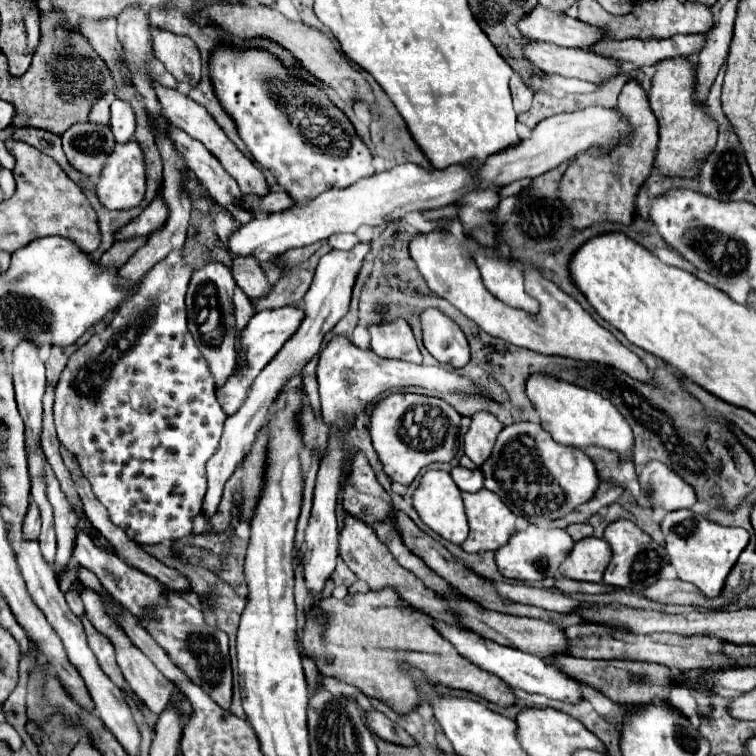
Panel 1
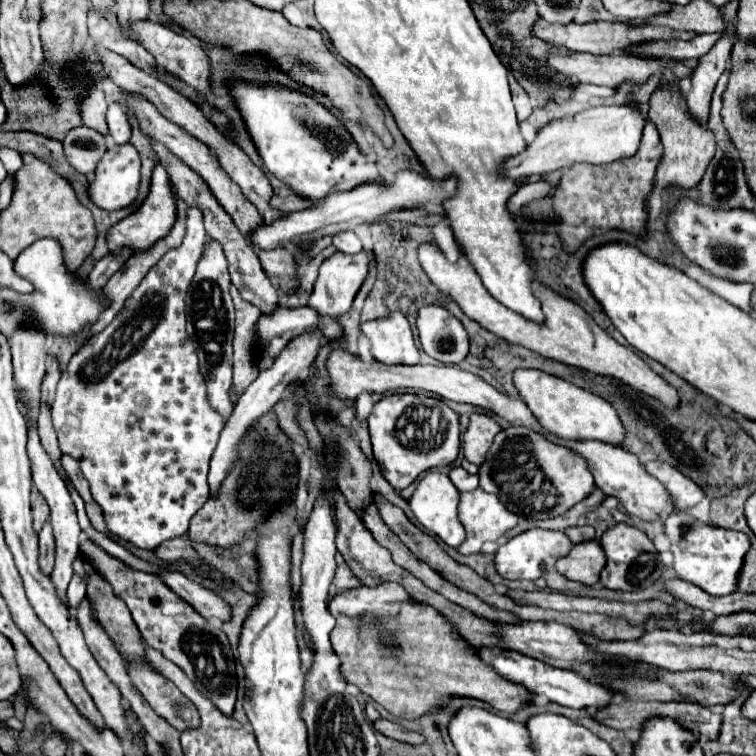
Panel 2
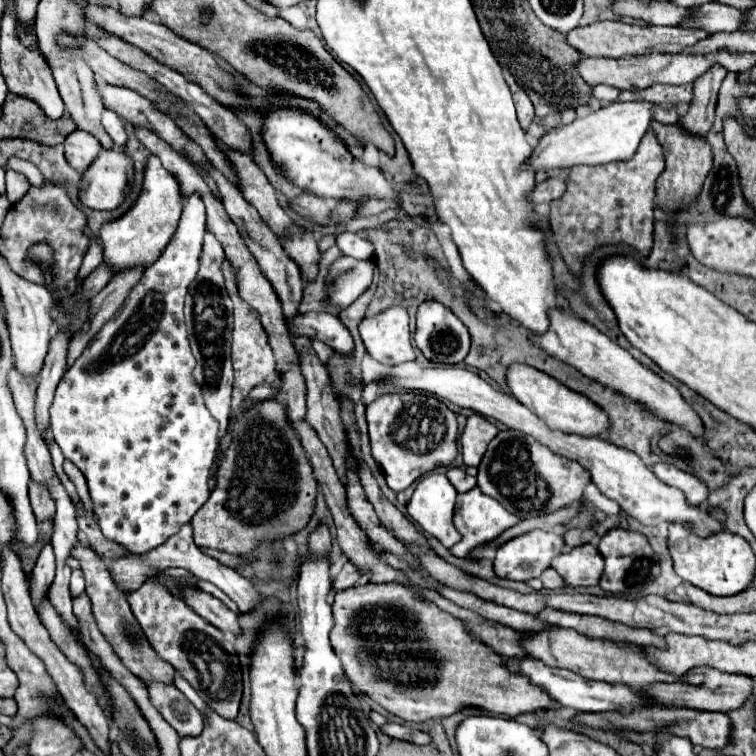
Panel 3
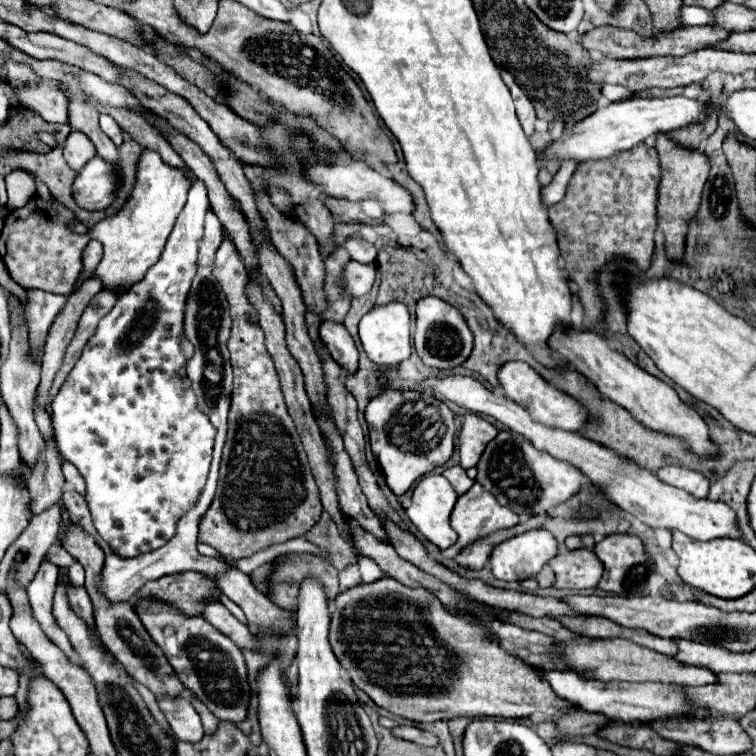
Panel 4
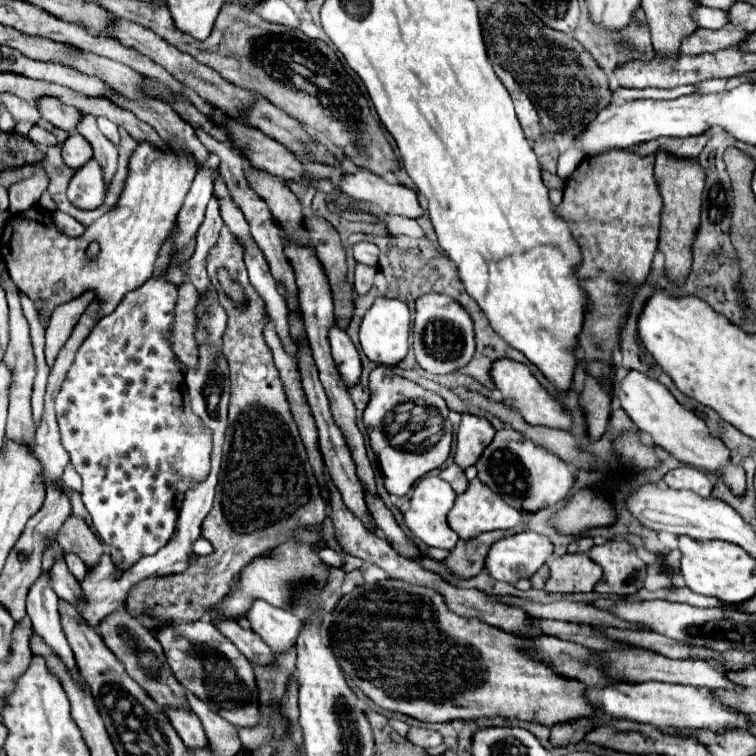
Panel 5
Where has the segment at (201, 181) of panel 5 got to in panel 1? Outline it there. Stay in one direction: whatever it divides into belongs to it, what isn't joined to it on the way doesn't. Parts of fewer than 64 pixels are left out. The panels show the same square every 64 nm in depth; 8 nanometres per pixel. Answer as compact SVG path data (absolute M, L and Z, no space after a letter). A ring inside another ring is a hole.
M170 252L162 262L158 262L140 282L140 292L128 300L128 304L122 304L112 320L112 324L106 326L104 332L94 334L84 346L80 346L68 360L64 372L60 374L58 386L56 386L56 400L54 400L54 424L58 430L58 440L60 444L72 452L78 462L82 474L90 480L94 496L106 506L108 516L114 526L122 528L130 540L136 544L160 544L160 542L174 542L180 538L190 536L192 532L192 520L194 516L202 510L204 502L204 492L206 492L206 462L208 458L216 452L222 428L224 428L224 412L220 404L216 402L216 390L214 390L214 380L208 370L206 360L200 356L188 328L186 328L186 306L184 306L184 296L186 288L192 276L192 266L186 264L182 252Z

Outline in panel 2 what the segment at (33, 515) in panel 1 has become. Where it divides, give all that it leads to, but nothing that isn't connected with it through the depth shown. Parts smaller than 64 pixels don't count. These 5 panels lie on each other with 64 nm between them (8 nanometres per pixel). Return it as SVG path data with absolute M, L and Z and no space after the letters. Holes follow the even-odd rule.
M32 490L32 516L34 516L34 530L36 532L40 532L44 522L50 518L50 508L38 490Z

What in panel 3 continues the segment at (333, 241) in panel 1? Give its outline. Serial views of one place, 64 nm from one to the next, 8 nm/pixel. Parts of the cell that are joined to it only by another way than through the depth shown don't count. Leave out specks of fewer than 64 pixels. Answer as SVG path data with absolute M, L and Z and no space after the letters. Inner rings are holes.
M356 232L338 234L338 248L342 250L342 254L352 256L356 260L370 260L374 256L372 242Z

